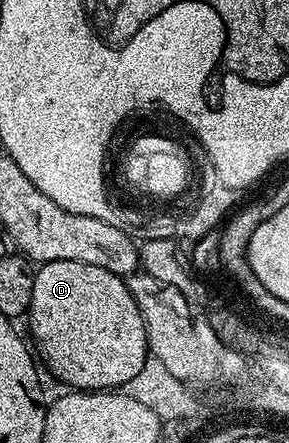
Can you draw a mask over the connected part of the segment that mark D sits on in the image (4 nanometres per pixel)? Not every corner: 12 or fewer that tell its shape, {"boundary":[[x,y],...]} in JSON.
{"boundary":[[46,261],[26,314],[72,391],[116,391],[150,361],[117,273]]}

